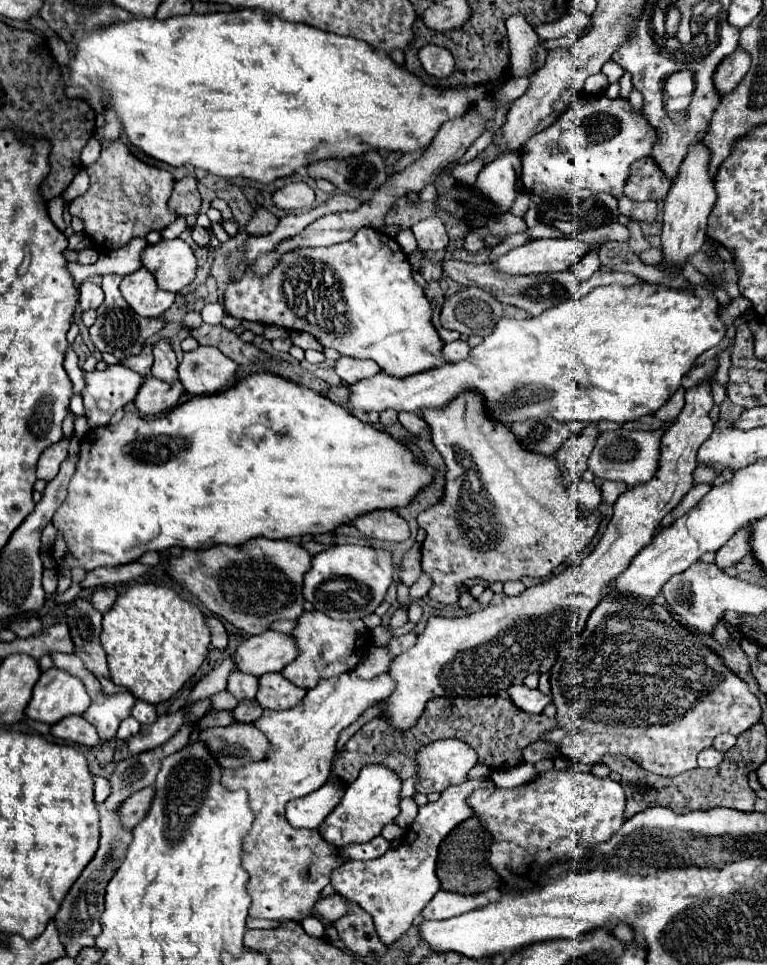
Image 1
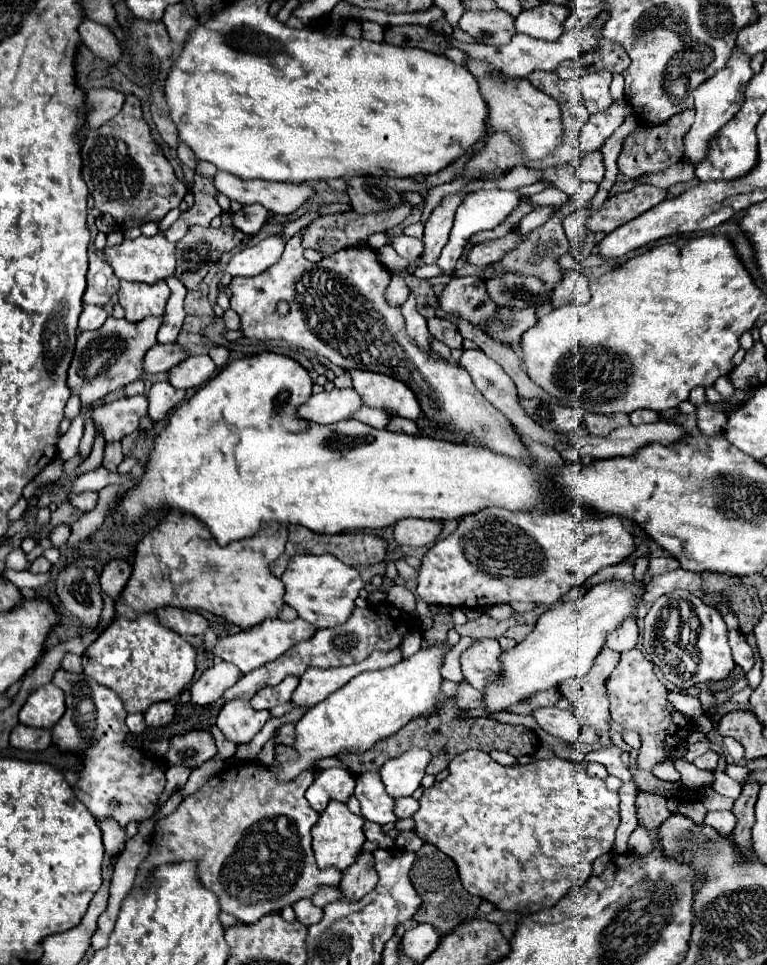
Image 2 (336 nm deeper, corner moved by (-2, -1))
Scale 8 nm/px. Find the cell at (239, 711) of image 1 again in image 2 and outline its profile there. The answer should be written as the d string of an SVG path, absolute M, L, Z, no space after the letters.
M216 725L210 729L210 733L212 733L212 737L214 737L214 741L216 741L216 747L218 747L218 755L216 755L216 757L220 757L222 761L224 761L224 759L230 759L230 757L236 753L236 745L230 743L230 741L226 741L224 735L220 733L220 729L216 729Z

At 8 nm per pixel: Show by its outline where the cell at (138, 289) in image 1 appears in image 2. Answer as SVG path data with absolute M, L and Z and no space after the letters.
M120 281L120 289L118 289L118 301L126 311L126 319L130 323L142 321L150 315L162 317L168 297L170 297L170 289L164 281L158 281L154 285Z

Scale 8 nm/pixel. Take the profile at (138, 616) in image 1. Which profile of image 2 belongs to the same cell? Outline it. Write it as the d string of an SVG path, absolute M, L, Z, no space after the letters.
M140 613L134 621L114 617L110 627L84 651L84 673L98 685L118 693L128 713L144 713L152 703L174 699L196 671L196 651L178 633L158 625L154 613Z

